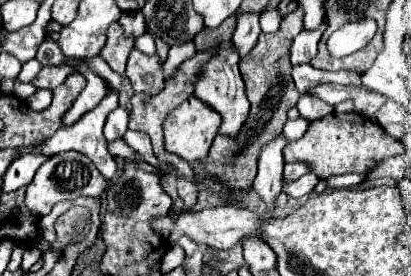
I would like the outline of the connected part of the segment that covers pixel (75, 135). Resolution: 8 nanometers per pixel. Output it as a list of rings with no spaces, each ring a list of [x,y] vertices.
[[[108,93],[98,107],[94,107],[92,111],[88,111],[86,115],[82,115],[72,127],[62,127],[54,133],[54,137],[50,137],[48,141],[44,141],[40,147],[22,147],[20,155],[26,155],[30,151],[34,153],[44,153],[44,155],[56,155],[56,153],[64,153],[64,151],[78,151],[78,153],[84,153],[88,155],[94,165],[98,167],[98,171],[106,177],[106,179],[114,179],[122,173],[122,167],[118,163],[118,159],[114,155],[110,155],[108,151],[108,141],[106,137],[102,135],[102,123],[106,123],[106,115],[110,115],[110,111],[114,111],[114,107],[118,107],[118,95],[116,93]]]

